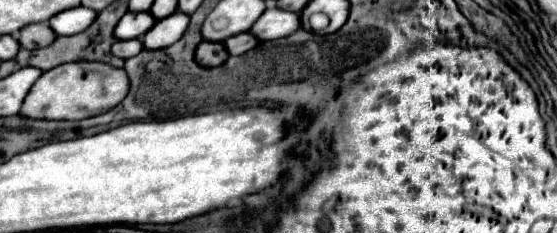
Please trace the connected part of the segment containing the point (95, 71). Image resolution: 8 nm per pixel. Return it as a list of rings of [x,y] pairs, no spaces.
[[[90,61],[68,63],[40,75],[40,79],[32,85],[28,97],[24,99],[20,115],[28,119],[80,121],[116,107],[126,97],[126,93],[128,93],[128,75],[124,69],[114,69],[110,65]]]

